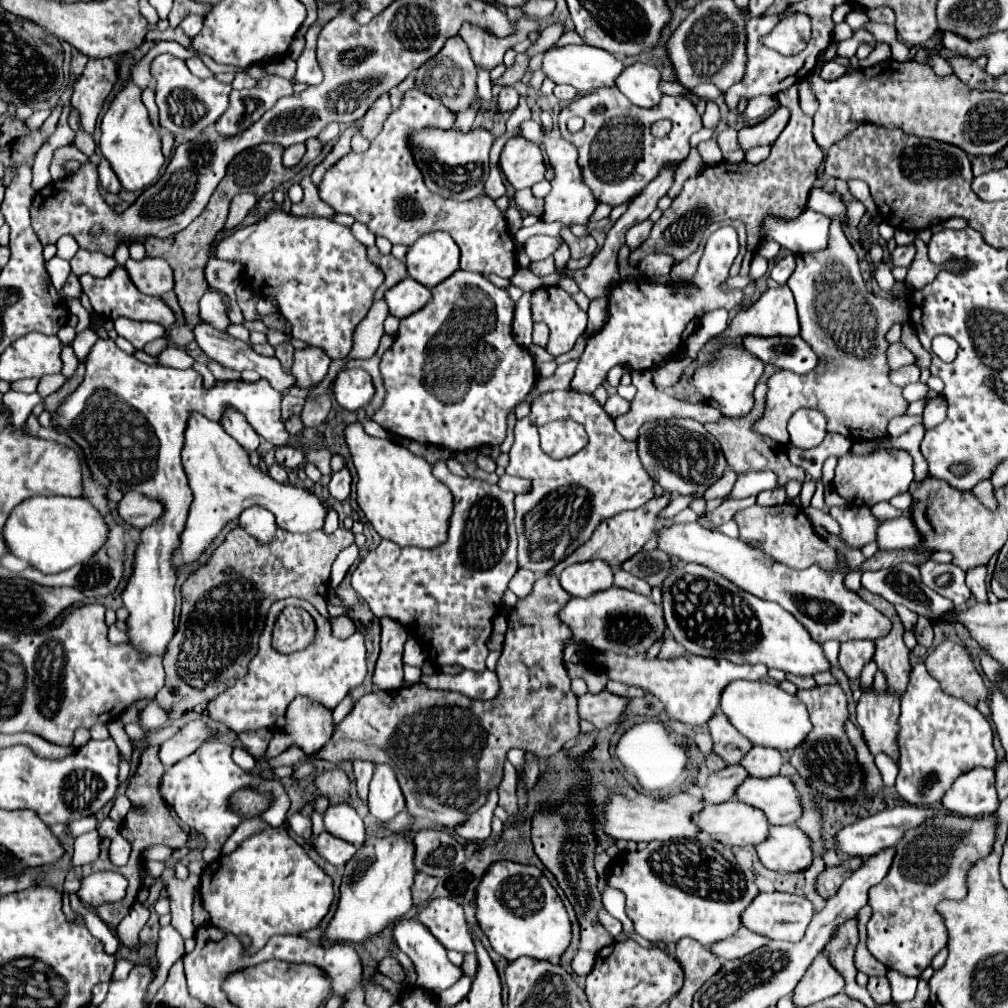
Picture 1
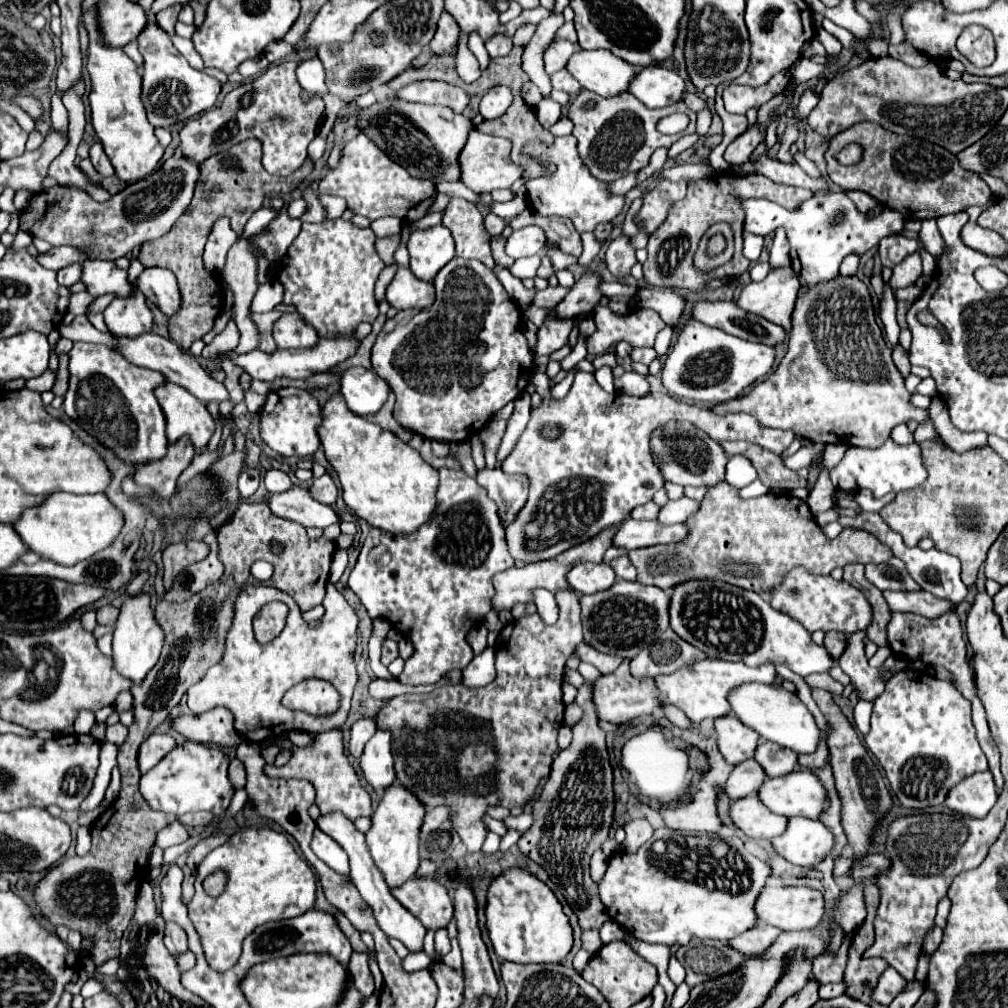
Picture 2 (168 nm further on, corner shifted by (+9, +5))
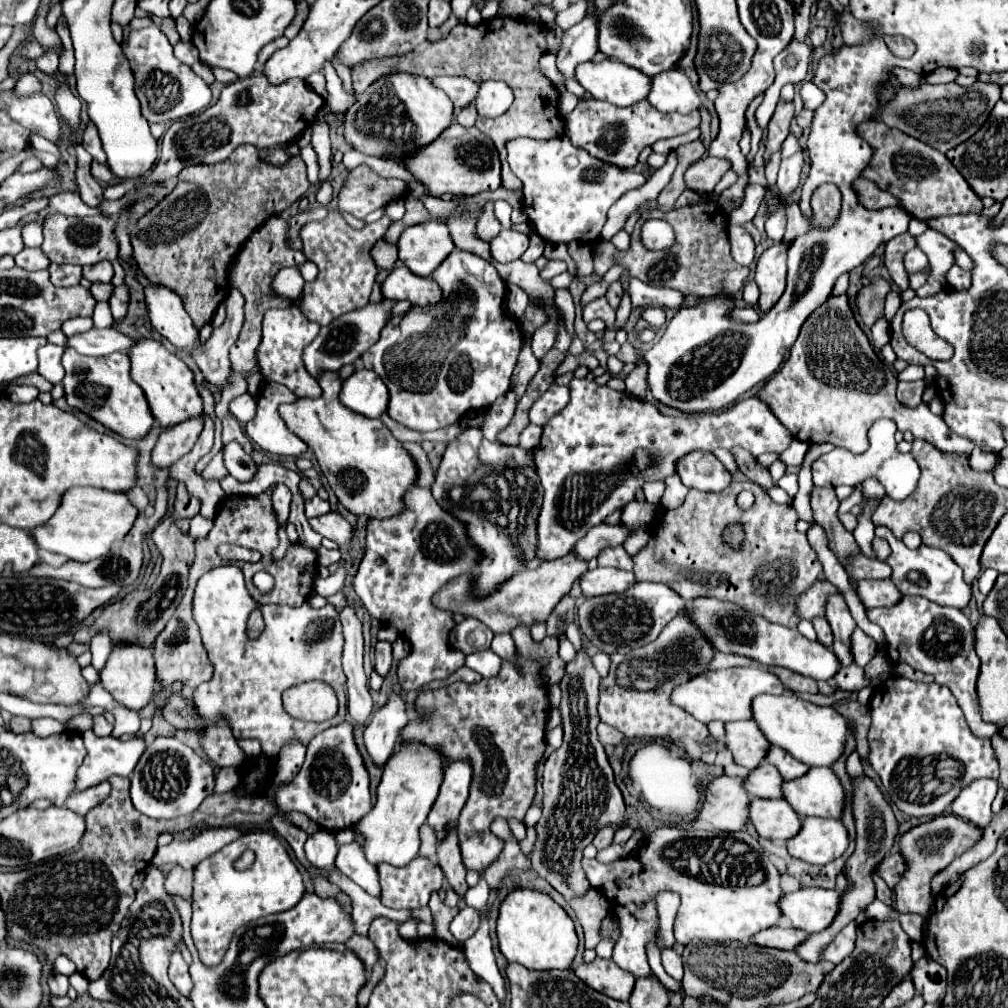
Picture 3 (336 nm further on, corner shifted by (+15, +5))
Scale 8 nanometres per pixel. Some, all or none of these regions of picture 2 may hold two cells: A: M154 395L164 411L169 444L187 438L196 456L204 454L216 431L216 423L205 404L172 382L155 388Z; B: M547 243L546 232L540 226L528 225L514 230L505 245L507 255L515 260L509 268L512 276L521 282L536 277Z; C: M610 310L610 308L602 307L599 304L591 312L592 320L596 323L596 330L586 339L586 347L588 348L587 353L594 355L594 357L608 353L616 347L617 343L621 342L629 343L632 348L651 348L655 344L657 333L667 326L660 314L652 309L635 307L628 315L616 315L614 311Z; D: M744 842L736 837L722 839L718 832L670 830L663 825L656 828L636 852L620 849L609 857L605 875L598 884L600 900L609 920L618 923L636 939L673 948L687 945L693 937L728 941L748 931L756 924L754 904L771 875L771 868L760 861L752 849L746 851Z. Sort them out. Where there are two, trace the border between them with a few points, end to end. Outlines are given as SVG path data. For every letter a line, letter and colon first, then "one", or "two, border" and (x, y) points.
A: one
B: two, border (541, 254), (536, 253), (514, 259)
C: one
D: one

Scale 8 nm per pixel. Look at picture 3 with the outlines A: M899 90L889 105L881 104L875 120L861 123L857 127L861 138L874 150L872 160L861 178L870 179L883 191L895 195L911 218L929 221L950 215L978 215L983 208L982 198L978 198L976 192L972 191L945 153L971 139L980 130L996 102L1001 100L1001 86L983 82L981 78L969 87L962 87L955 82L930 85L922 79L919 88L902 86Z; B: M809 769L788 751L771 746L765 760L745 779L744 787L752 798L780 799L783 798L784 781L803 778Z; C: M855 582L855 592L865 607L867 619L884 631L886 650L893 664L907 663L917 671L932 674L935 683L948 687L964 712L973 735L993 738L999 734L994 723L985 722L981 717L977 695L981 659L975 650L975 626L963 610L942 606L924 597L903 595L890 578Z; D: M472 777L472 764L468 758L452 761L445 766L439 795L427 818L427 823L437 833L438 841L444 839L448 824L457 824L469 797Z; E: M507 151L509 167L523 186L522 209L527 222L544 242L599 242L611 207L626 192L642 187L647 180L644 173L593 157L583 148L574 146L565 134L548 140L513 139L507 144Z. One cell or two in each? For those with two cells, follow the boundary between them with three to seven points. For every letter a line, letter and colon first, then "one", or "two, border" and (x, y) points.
A: two, border (875, 120), (877, 119), (889, 126), (899, 128), (909, 136), (914, 136), (944, 153)
B: two, border (765, 760), (768, 760), (775, 766), (783, 781)
C: two, border (903, 595), (890, 606), (865, 608)
D: one
E: one

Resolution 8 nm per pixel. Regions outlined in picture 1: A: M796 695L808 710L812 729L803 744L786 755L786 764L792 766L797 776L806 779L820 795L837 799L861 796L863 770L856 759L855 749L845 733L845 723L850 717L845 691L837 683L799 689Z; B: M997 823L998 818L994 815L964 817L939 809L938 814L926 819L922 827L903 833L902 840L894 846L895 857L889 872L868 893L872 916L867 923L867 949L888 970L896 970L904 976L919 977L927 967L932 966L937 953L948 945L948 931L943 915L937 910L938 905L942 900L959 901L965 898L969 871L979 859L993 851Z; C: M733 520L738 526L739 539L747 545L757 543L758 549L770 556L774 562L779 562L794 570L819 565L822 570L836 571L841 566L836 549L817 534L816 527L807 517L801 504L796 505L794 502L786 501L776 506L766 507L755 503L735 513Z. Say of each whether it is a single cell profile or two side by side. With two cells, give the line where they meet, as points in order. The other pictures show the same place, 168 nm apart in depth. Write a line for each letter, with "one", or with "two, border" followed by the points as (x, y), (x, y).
A: one
B: one
C: one

